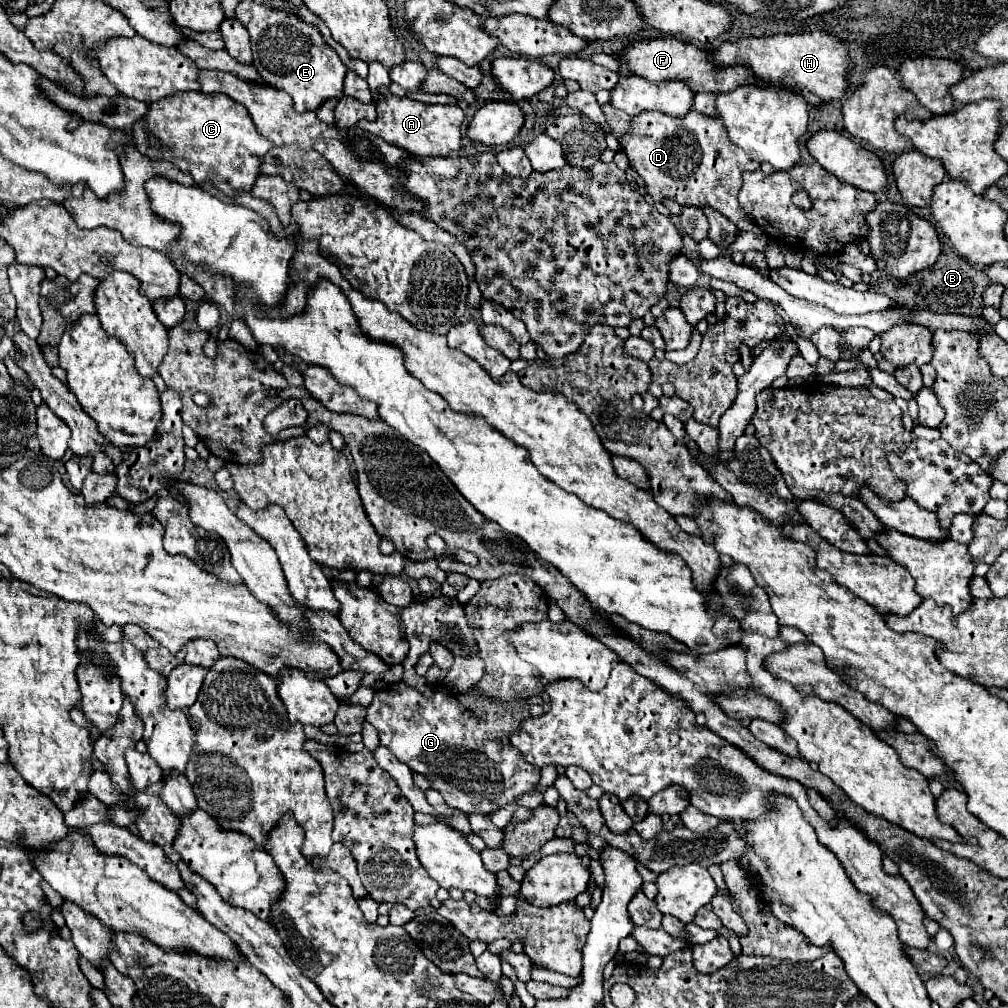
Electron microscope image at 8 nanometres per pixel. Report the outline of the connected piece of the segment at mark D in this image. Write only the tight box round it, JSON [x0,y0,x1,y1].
[619,111,759,231]

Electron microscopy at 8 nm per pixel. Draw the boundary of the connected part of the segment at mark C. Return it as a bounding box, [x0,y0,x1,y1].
[149,91,273,197]

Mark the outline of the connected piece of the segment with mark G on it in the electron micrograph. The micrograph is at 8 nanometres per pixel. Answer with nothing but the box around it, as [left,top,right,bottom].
[365,680,541,815]

